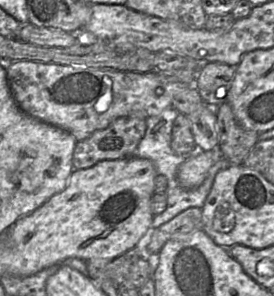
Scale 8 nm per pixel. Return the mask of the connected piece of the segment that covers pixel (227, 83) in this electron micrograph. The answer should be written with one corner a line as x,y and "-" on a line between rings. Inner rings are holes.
220,62
207,63
204,66
195,81
195,88
206,105
217,108
226,101
235,76
235,68

